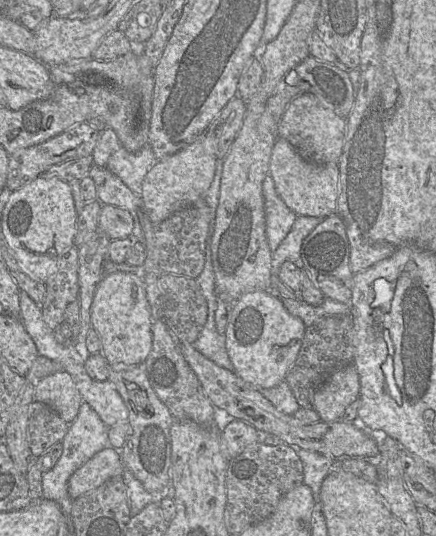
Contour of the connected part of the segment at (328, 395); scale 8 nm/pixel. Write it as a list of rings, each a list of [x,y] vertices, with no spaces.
[[[350,363],[333,373],[316,391],[312,408],[323,422],[341,419],[349,404],[359,398],[360,381],[356,367]]]

